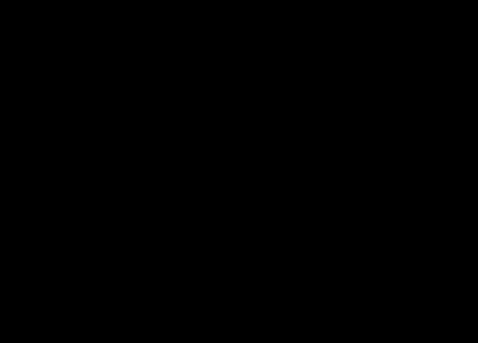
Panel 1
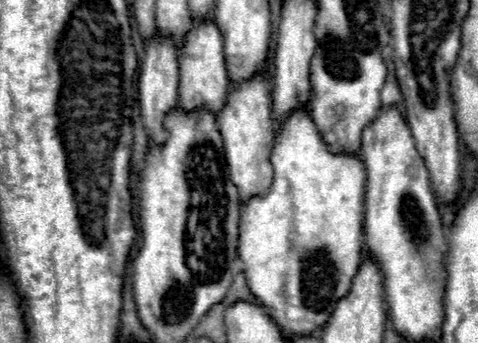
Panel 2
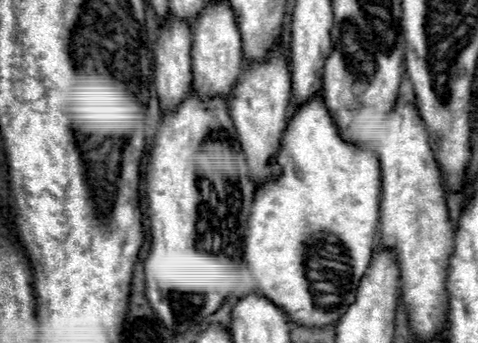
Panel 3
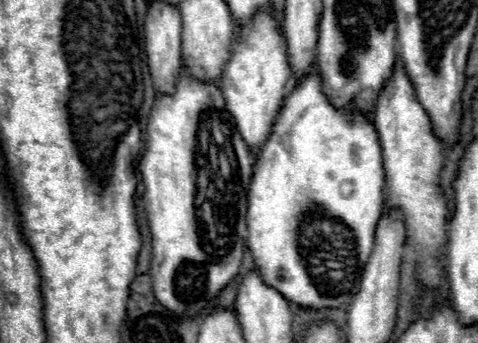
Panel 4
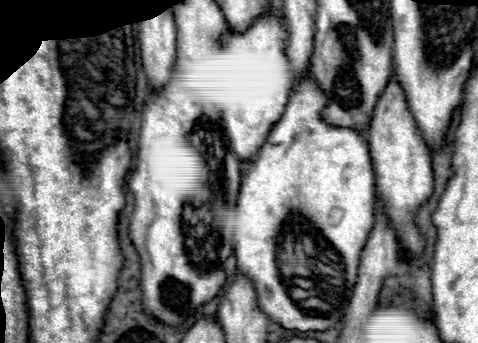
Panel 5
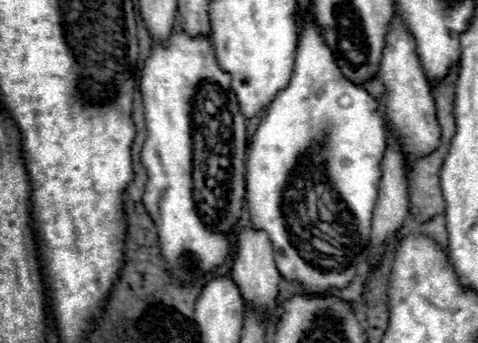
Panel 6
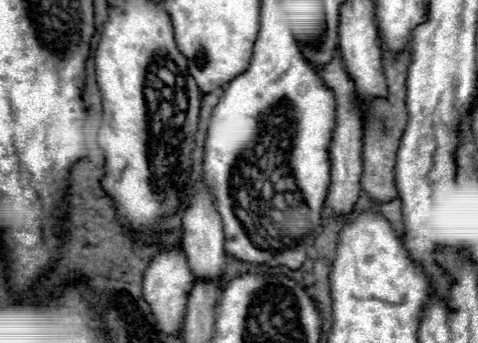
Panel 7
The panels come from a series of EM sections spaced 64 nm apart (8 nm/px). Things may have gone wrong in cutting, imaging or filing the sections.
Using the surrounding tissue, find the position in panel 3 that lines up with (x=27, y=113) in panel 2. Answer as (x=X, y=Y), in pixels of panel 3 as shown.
(x=42, y=111)

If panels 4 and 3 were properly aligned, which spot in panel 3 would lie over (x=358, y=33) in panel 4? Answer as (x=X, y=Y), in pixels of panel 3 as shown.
(x=365, y=45)

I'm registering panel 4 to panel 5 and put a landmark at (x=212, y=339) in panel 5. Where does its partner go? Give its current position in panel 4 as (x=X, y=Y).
(x=229, y=317)

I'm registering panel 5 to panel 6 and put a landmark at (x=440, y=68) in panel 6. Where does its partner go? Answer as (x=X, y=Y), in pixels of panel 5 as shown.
(x=434, y=110)

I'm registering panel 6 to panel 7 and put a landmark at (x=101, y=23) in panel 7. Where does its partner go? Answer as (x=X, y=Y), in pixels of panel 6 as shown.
(x=142, y=40)

